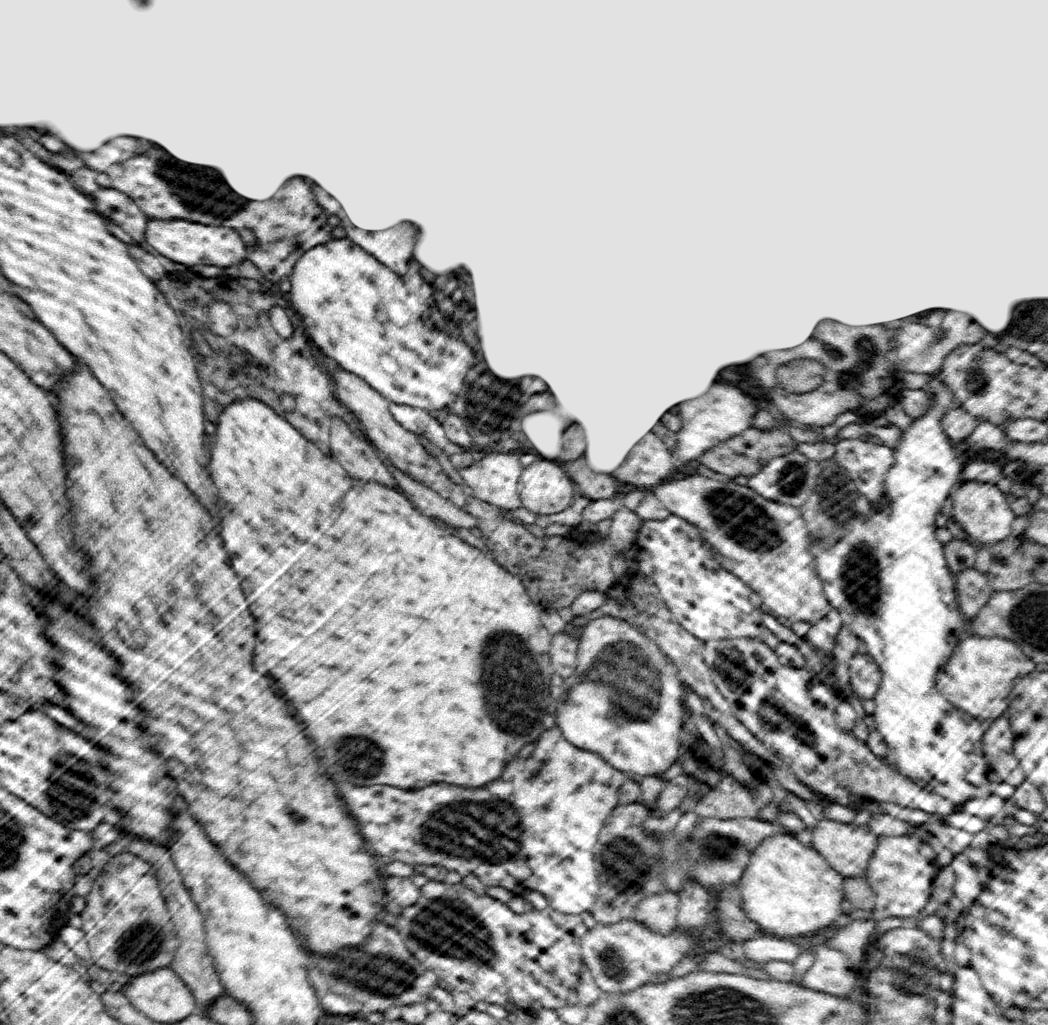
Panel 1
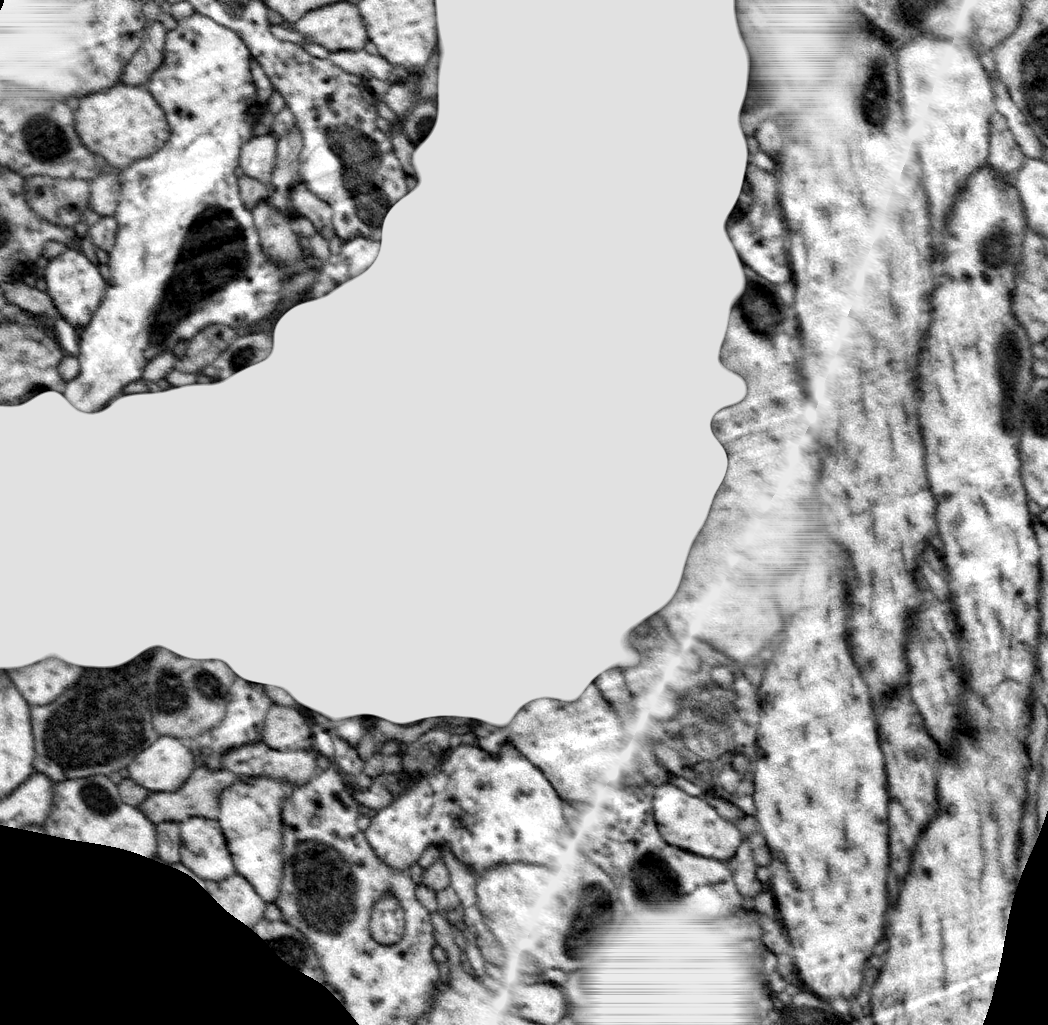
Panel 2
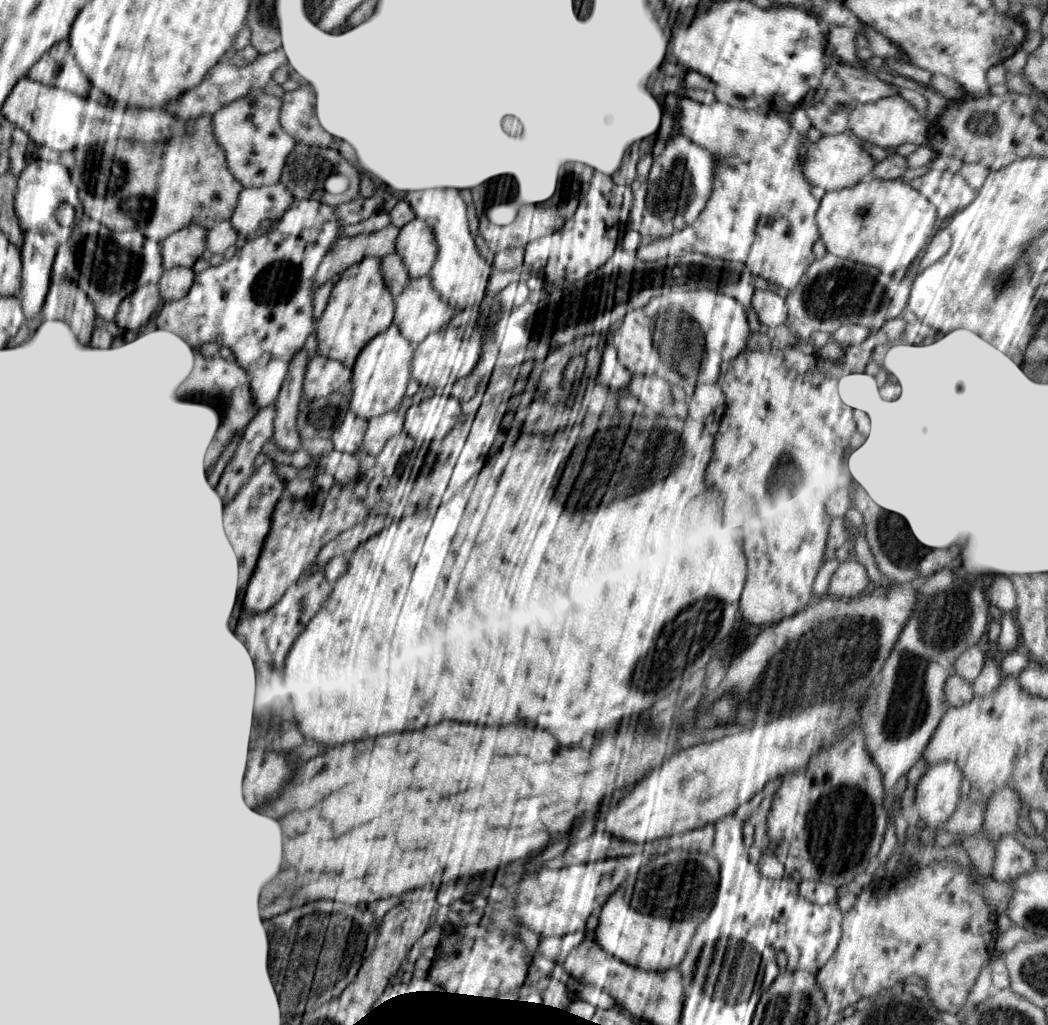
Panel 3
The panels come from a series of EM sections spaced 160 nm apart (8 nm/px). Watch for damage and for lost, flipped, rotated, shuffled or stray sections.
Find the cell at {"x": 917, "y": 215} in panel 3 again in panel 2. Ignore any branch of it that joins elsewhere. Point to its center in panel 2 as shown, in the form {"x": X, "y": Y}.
{"x": 406, "y": 20}

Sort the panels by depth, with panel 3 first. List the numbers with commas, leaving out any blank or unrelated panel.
3, 1, 2

